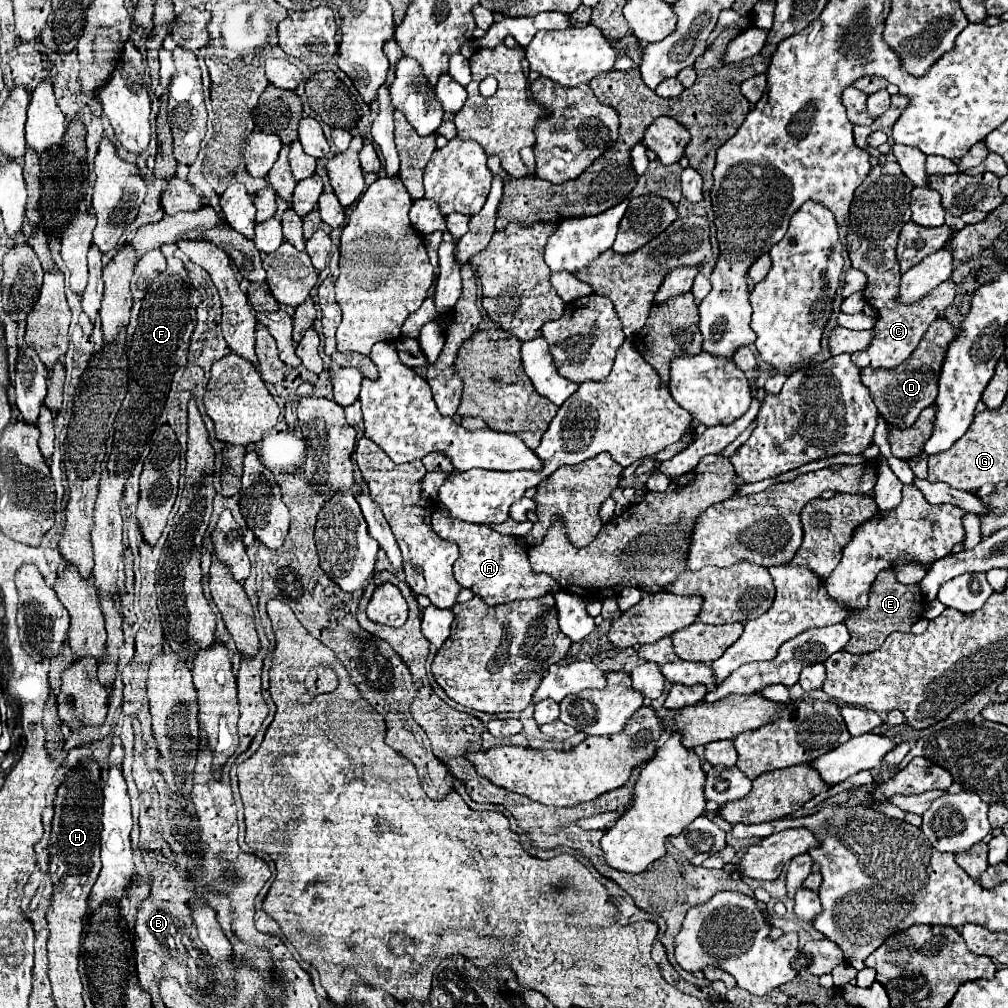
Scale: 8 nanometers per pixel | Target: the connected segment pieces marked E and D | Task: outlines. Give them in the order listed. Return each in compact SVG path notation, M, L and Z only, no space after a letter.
M883 569L875 583L871 585L869 593L869 605L859 611L851 613L845 619L845 625L849 629L851 641L847 643L847 653L871 653L875 651L891 633L895 631L909 631L913 623L917 623L923 617L925 601L919 585L903 585L895 579L895 569Z
M939 317L929 325L929 331L923 335L917 349L905 359L903 365L895 369L863 369L861 371L861 381L871 391L871 397L879 413L885 417L887 425L909 427L915 423L917 415L935 401L939 371L943 367L947 347L949 343L953 343L955 335L957 335L955 327L945 317Z

